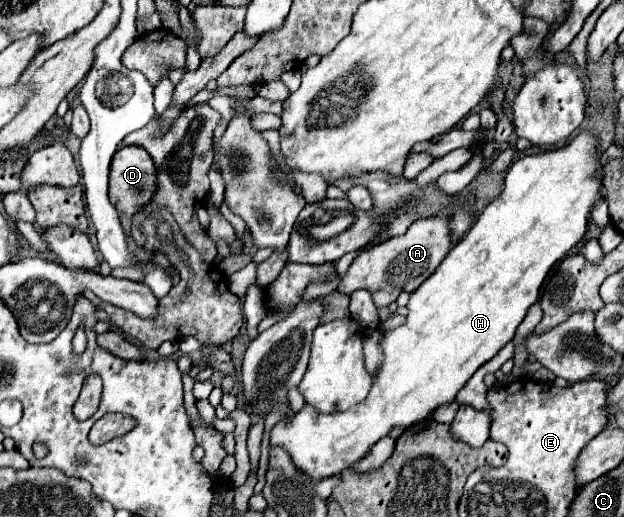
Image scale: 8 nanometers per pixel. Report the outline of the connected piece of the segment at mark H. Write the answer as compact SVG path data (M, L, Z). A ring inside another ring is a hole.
M581 132L571 144L559 148L559 150L553 150L553 152L543 152L543 154L535 154L535 156L523 156L519 160L515 160L511 164L511 168L507 170L507 176L505 176L505 190L501 192L499 198L495 198L485 210L483 214L477 218L475 226L463 236L463 240L459 240L459 244L455 244L451 248L451 252L445 256L445 260L439 264L439 268L433 272L433 276L419 288L411 294L409 302L407 302L407 320L403 326L391 330L391 332L385 332L383 338L381 338L381 348L383 348L383 362L379 366L379 370L373 374L373 386L371 386L371 392L369 396L359 402L359 406L353 406L345 412L331 412L331 414L323 414L315 408L311 408L309 404L305 404L297 414L289 416L287 420L281 420L277 422L273 428L271 428L271 434L269 434L269 446L279 446L283 448L289 456L291 456L291 462L295 464L295 468L299 468L303 474L307 474L311 480L323 480L323 478L329 478L329 476L335 476L339 472L343 472L345 468L351 468L359 458L367 456L367 452L371 452L371 448L383 438L387 436L393 428L409 428L413 424L419 424L423 422L425 418L429 418L429 414L443 406L443 404L451 404L457 396L457 392L467 384L467 380L475 374L475 370L479 366L483 366L485 362L489 362L509 340L513 340L515 336L515 330L517 326L523 322L529 306L540 297L542 284L546 276L551 271L551 266L565 258L567 252L581 242L581 238L585 236L585 230L587 230L587 216L589 212L595 208L595 204L599 204L599 200L603 198L601 196L601 178L597 178L597 174L601 172L601 164L599 164L599 154L595 150L597 146L597 140L591 132Z

